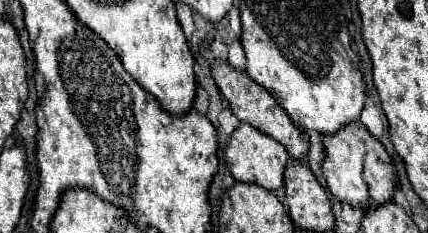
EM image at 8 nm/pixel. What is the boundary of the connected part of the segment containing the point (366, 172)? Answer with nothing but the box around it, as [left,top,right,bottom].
[321,120,397,210]

